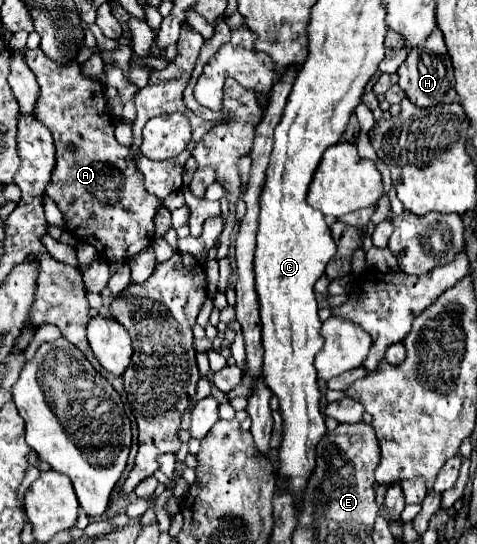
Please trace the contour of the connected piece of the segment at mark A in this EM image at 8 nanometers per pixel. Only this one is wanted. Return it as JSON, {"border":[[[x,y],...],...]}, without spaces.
{"border":[[[41,48],[25,50],[25,60],[33,70],[41,88],[39,100],[37,100],[37,118],[51,130],[55,138],[55,148],[57,148],[55,158],[65,160],[65,164],[61,164],[61,168],[55,170],[55,180],[51,178],[51,182],[45,188],[45,194],[63,212],[65,232],[71,232],[73,236],[77,236],[77,240],[91,244],[99,252],[101,260],[107,260],[107,262],[131,260],[135,254],[151,246],[153,230],[155,230],[153,218],[161,206],[161,200],[145,190],[143,176],[135,168],[131,148],[119,144],[113,134],[115,124],[105,100],[105,84],[83,76],[81,66],[73,60],[71,62],[51,60]]]}

